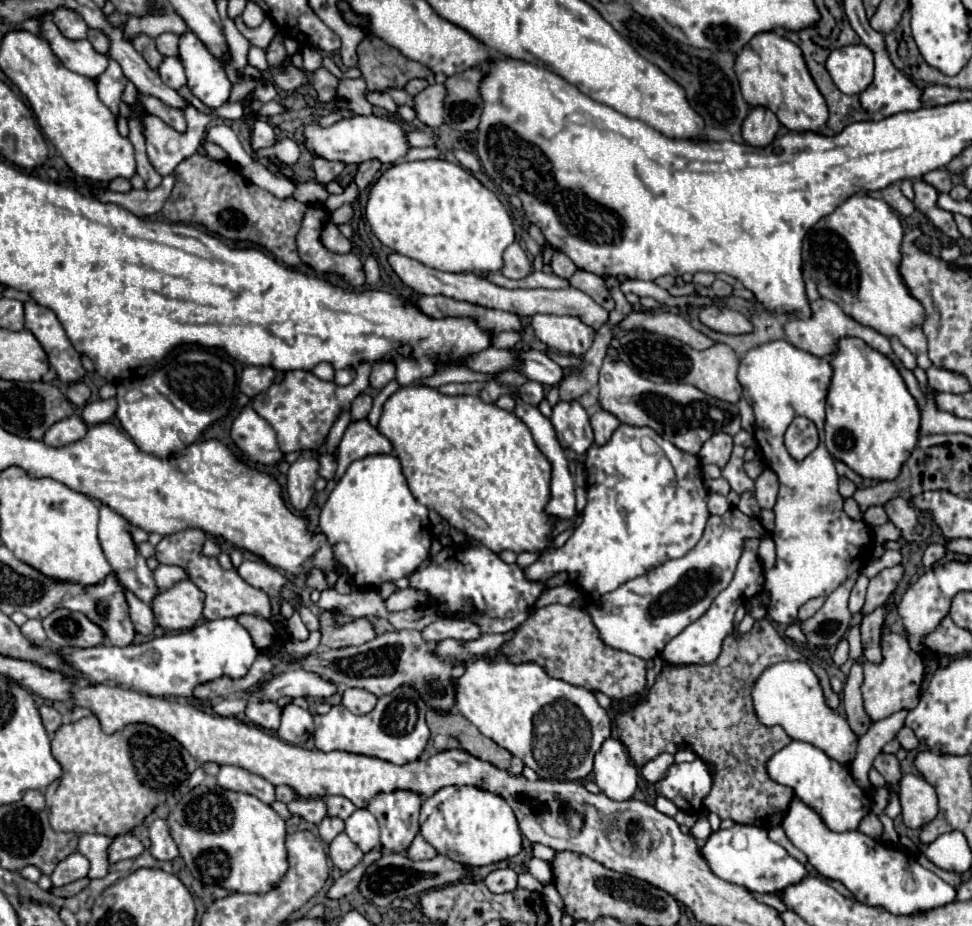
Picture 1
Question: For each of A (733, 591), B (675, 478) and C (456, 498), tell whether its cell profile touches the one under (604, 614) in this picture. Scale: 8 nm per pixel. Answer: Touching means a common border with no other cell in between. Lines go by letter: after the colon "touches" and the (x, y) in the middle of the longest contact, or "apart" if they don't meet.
A: touches (701, 614)
B: touches (656, 565)
C: apart

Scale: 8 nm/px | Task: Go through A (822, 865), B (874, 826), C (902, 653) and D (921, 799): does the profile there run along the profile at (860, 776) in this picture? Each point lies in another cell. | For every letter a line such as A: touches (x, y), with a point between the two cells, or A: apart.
A: apart
B: apart
C: touches (889, 715)
D: apart

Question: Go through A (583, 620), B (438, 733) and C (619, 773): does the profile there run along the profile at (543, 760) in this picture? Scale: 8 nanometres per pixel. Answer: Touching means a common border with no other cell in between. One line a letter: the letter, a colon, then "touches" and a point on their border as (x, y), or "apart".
A: touches (545, 671)
B: touches (483, 733)
C: touches (597, 752)

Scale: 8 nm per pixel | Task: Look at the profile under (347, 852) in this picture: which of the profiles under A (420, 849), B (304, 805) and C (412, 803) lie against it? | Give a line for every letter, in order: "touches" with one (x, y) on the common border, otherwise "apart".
A: apart
B: apart
C: apart

